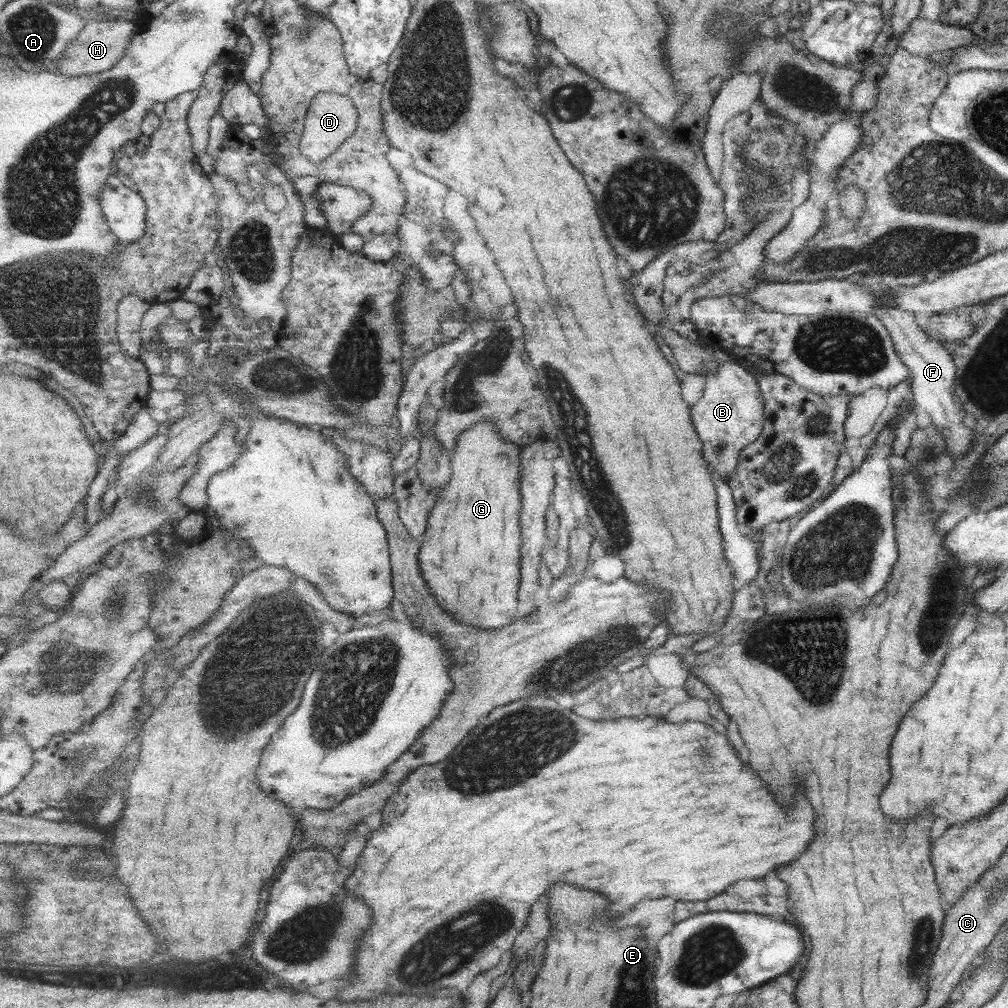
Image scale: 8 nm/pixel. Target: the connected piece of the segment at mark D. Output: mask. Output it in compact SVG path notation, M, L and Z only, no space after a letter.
M319 93L311 103L310 112L306 118L306 126L302 136L302 151L317 164L329 158L333 152L350 136L355 134L358 127L358 110L353 100L348 96L337 93Z

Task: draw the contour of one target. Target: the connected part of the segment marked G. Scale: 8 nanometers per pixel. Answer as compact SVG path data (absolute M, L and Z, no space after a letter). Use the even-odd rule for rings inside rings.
M483 421L464 430L455 451L450 453L453 474L432 510L419 560L423 578L440 606L463 624L483 629L501 628L521 615L518 602L522 582L522 454L523 448L504 438L493 421Z

